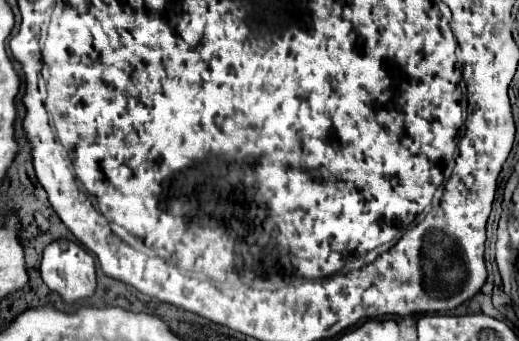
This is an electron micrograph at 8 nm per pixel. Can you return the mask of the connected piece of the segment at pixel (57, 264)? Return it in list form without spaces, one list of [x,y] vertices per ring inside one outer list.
[[[57,239],[51,245],[47,245],[47,249],[43,251],[39,269],[41,269],[41,277],[45,285],[51,291],[57,291],[67,303],[75,303],[85,297],[91,297],[95,291],[95,261],[83,247],[79,247],[73,241]]]

